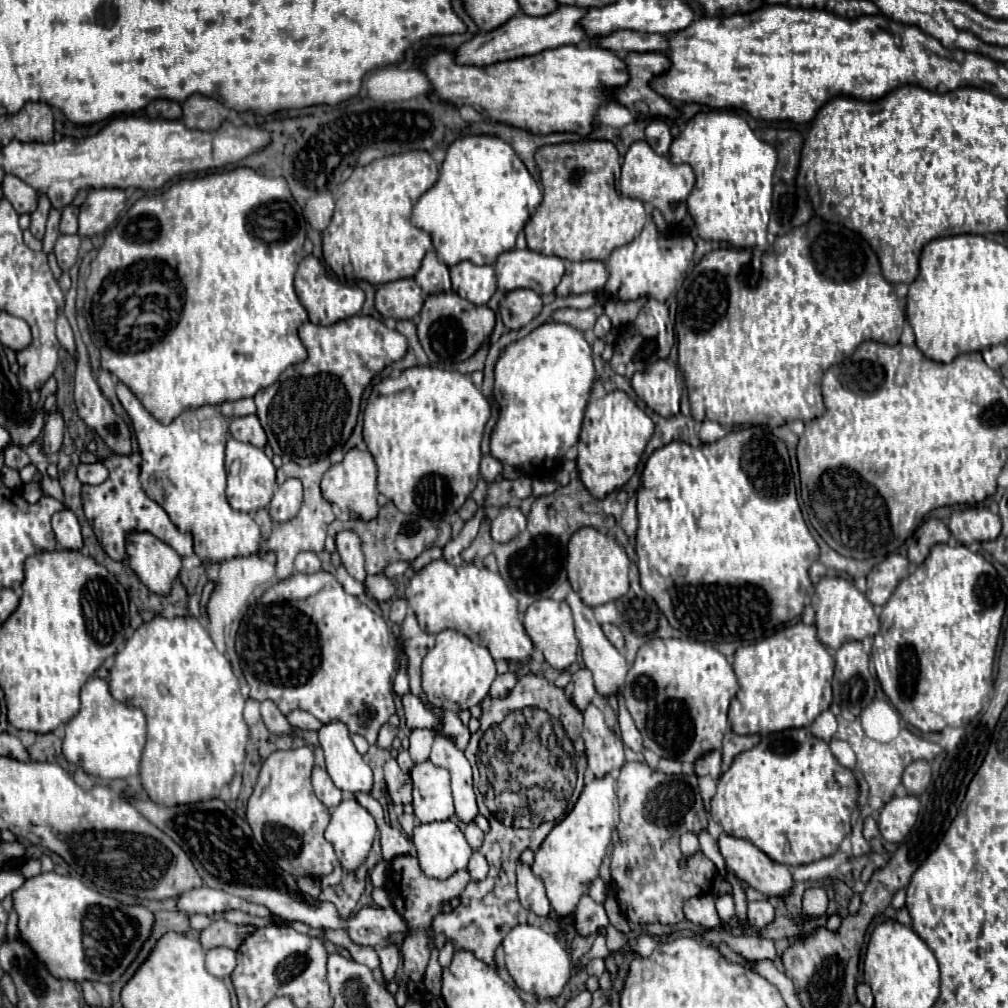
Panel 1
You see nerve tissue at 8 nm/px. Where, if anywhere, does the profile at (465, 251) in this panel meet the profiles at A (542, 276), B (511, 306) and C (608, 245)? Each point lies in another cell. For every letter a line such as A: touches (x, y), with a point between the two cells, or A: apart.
A: touches (502, 253)
B: apart
C: touches (525, 225)

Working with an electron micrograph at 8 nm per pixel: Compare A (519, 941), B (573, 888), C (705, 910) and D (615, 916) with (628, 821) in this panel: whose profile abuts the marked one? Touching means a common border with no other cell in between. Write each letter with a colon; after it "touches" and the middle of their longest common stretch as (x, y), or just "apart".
A: apart
B: touches (616, 807)
C: touches (688, 899)
D: touches (620, 904)

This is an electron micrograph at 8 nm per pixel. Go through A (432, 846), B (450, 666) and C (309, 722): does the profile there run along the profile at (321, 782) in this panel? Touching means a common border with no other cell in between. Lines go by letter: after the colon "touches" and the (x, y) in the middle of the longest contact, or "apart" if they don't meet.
A: apart
B: apart
C: apart

